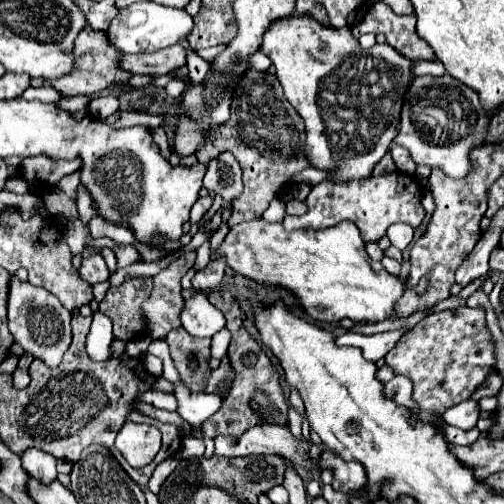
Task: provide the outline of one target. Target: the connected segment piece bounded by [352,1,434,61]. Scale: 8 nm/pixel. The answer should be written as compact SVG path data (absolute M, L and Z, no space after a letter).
M374 3L366 17L352 27L358 39L364 33L384 33L388 45L410 61L434 61L432 47L416 33L416 15L396 15L386 3Z

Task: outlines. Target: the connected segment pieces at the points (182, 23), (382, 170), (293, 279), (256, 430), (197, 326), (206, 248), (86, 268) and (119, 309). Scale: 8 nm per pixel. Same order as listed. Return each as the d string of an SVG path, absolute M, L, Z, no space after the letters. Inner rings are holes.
M146 1L122 9L106 33L112 39L112 45L122 49L124 53L146 53L146 51L160 51L164 47L176 45L180 39L186 39L190 35L192 27L194 27L194 17L188 15L184 9L174 9L174 7L158 5L154 1Z
M388 151L374 167L374 175L386 175L386 173L394 173L396 171L396 163L392 159L392 153Z
M262 219L244 221L230 227L216 255L224 255L226 263L244 277L294 291L310 317L328 323L344 317L356 323L392 319L396 303L408 287L406 279L388 273L380 261L368 257L360 231L352 221L340 221L324 231L292 233L280 223L266 223Z
M256 425L240 437L216 435L214 453L222 457L246 457L246 455L282 455L296 467L310 467L308 441L296 439L288 427L280 425Z
M196 293L192 299L186 299L182 327L194 337L212 337L224 327L224 315L210 305L204 293Z
M204 243L198 251L196 251L196 261L194 261L194 271L198 271L198 269L202 269L208 261L210 261L210 255L212 255L212 251L210 251L210 245L208 243Z
M102 255L84 257L84 259L82 259L82 265L80 265L78 271L80 271L82 279L88 281L90 285L96 285L96 283L102 283L102 281L108 281L108 277L110 277L108 265L106 265L106 261L102 259Z
M128 279L120 287L110 287L100 301L100 313L112 319L114 337L122 341L134 341L148 335L142 303L152 293L152 279Z

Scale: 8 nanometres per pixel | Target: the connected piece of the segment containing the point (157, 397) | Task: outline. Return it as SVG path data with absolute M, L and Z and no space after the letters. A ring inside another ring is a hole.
M148 391L148 393L144 393L142 401L154 405L156 409L166 409L166 411L176 411L176 409L178 409L178 399L176 399L172 393Z

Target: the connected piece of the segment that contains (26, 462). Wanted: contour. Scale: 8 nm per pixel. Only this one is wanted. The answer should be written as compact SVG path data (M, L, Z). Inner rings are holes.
M26 449L26 453L22 453L22 467L32 477L40 477L42 483L50 483L56 479L56 463L58 459L40 449Z

